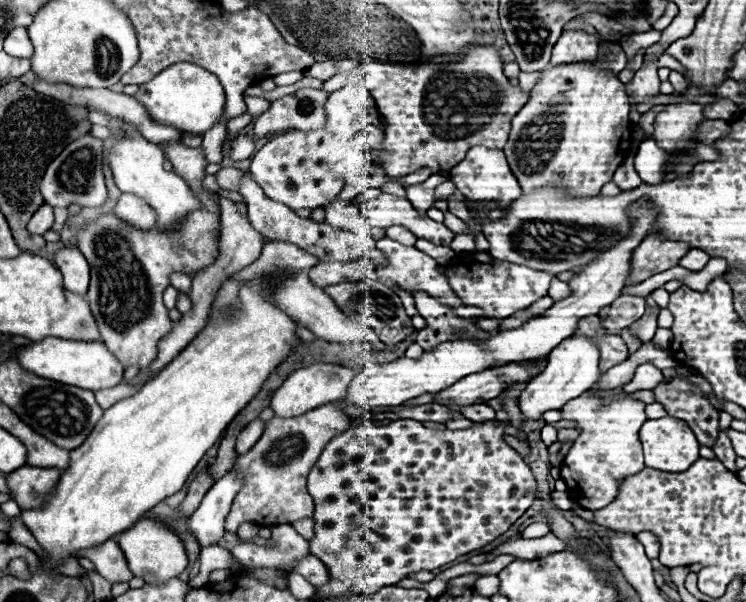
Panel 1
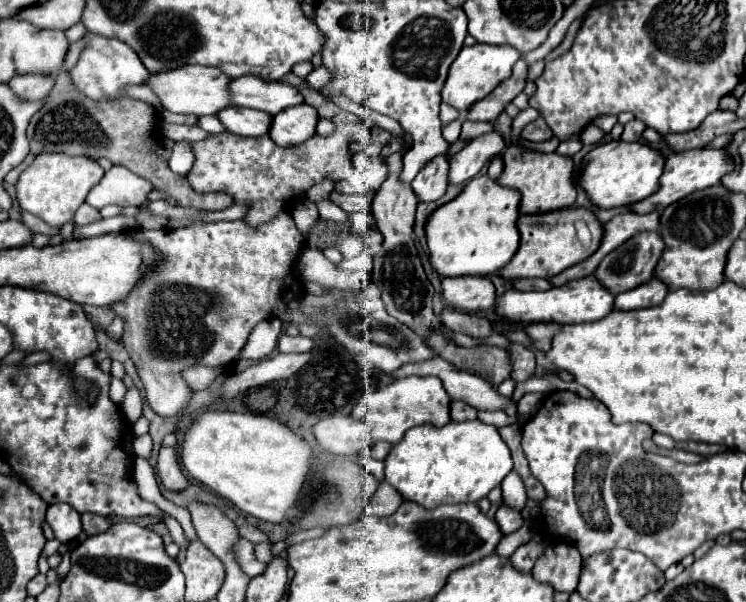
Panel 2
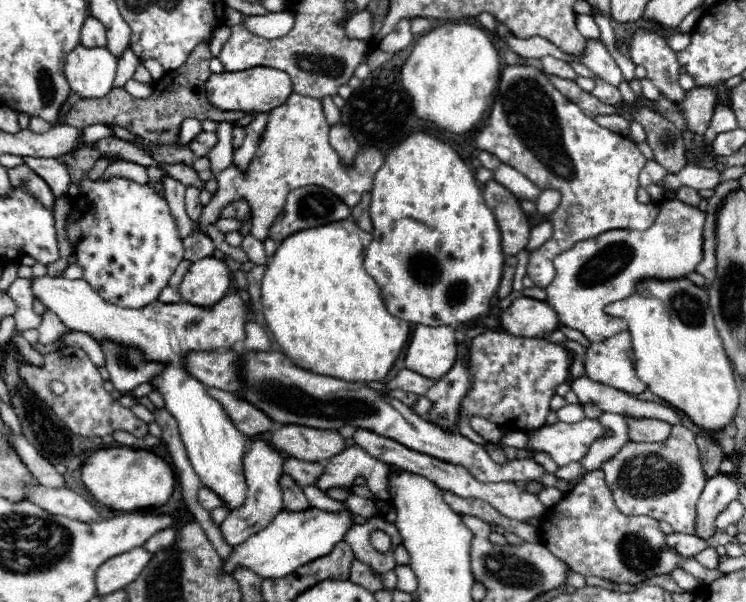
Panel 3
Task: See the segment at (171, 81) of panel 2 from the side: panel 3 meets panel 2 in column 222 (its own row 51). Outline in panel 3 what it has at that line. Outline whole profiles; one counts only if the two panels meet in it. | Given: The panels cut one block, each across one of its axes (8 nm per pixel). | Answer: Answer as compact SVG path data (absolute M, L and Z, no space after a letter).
M76 46L66 56L64 76L82 98L104 98L114 88L116 58L106 48Z

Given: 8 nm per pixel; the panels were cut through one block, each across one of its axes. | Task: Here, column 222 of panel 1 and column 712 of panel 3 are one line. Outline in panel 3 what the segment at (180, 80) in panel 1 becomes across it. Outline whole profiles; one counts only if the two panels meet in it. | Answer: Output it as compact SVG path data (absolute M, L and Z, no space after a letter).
M724 84L718 86L718 90L712 88L694 88L686 92L686 98L678 104L678 108L686 116L686 124L694 134L704 134L710 126L710 118L716 106L716 98L722 98L726 104L730 104L728 92L724 90Z

